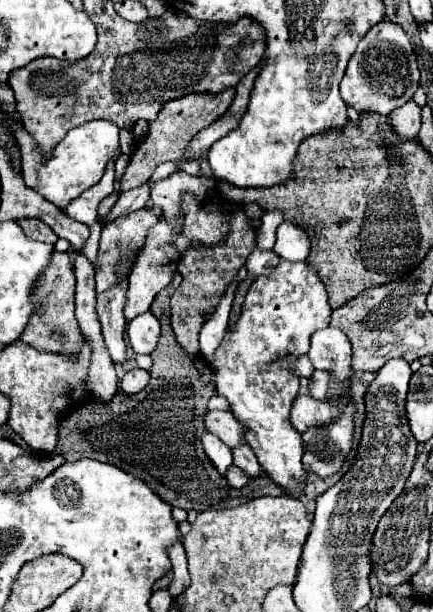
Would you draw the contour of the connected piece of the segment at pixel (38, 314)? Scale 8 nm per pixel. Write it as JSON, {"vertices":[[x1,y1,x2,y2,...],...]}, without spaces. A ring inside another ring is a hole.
{"vertices":[[54,250,52,262,44,268,44,274,36,280,36,290,32,290,32,302,36,302,36,310,28,320,28,326,20,334,20,340,36,350,56,354,76,354,76,350,80,350,82,332,74,318,74,288,76,278,70,256]]}

